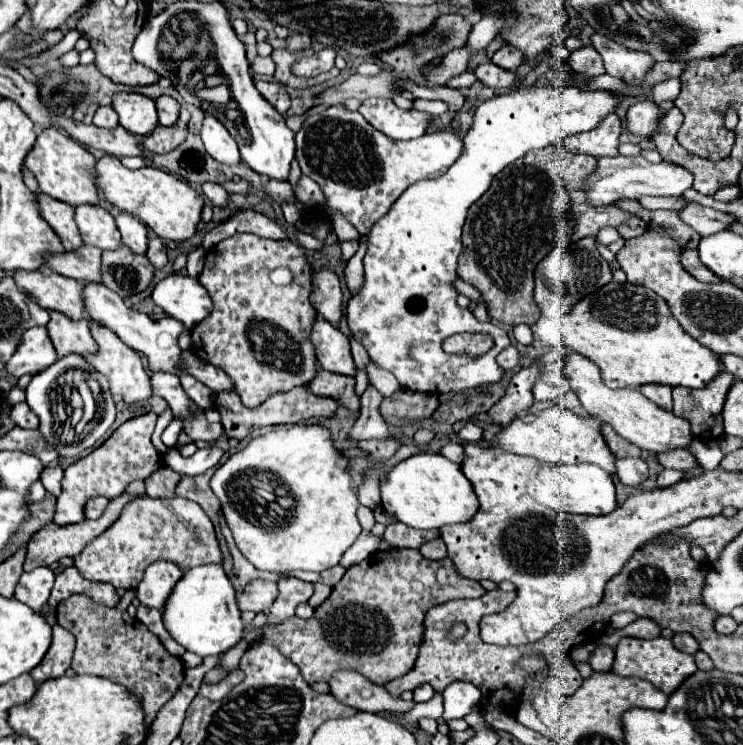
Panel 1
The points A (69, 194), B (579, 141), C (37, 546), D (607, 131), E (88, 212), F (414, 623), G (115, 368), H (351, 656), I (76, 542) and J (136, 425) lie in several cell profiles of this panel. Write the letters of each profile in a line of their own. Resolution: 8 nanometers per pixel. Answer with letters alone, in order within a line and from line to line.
A
B D
C I
E
F H
G
J

